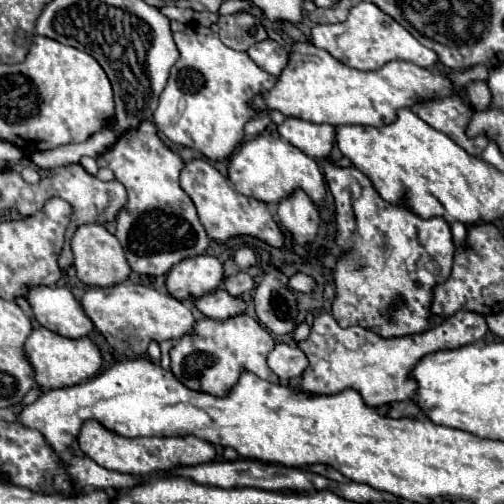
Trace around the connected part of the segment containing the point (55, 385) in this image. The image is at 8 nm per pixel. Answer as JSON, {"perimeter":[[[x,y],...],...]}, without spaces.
{"perimeter":[[[45,327],[35,329],[27,341],[25,341],[25,353],[35,369],[35,381],[41,385],[41,389],[59,389],[59,387],[71,387],[77,383],[83,383],[97,375],[101,369],[101,353],[97,345],[89,337],[79,339],[67,339],[59,333],[53,333]]]}

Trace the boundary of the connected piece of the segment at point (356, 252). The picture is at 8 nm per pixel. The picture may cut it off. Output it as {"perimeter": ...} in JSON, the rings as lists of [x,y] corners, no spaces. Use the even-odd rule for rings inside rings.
{"perimeter":[[[325,161],[323,167],[325,181],[335,197],[337,209],[337,227],[339,237],[337,245],[343,253],[337,257],[333,277],[335,277],[335,301],[333,301],[333,317],[341,327],[361,325],[365,329],[375,331],[381,337],[401,337],[413,335],[429,329],[429,305],[433,297],[433,287],[443,283],[453,265],[455,243],[451,235],[451,227],[443,217],[423,219],[415,215],[405,203],[387,203],[375,191],[371,179],[363,175],[355,167],[335,167],[331,161]]]}

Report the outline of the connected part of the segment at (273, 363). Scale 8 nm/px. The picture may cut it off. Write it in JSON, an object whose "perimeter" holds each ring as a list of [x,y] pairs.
{"perimeter":[[[279,343],[267,355],[267,365],[279,377],[281,383],[289,383],[291,379],[297,379],[305,371],[307,363],[309,361],[305,353],[301,353],[301,349],[297,349],[295,345]]]}

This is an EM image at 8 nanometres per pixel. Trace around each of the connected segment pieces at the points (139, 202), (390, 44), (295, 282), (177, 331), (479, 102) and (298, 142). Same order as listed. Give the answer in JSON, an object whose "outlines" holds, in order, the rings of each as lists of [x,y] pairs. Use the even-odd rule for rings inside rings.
{"outlines":[[[[153,121],[125,131],[113,147],[97,157],[99,167],[109,167],[115,179],[127,189],[127,205],[117,213],[117,233],[131,269],[139,275],[165,275],[173,265],[187,257],[207,251],[209,237],[197,217],[189,195],[179,187],[183,161],[157,135]]],[[[359,3],[349,11],[347,21],[333,23],[333,25],[315,25],[311,29],[311,41],[319,49],[329,51],[333,57],[337,57],[341,63],[361,69],[361,71],[373,71],[381,69],[385,63],[403,59],[417,67],[431,69],[437,63],[437,53],[423,47],[407,29],[403,29],[397,21],[393,21],[389,15],[381,13],[377,5],[373,3]]],[[[297,273],[289,279],[289,287],[295,289],[295,291],[301,291],[301,293],[313,293],[315,285],[317,285],[317,281],[311,275],[305,275],[305,273]]],[[[133,283],[89,289],[81,299],[81,307],[87,313],[87,317],[93,321],[95,329],[105,337],[105,341],[119,355],[125,355],[129,359],[143,357],[151,341],[161,343],[167,339],[181,339],[183,335],[191,335],[195,325],[195,317],[189,305],[167,293],[163,295],[153,287],[133,285]]],[[[475,81],[467,87],[465,91],[465,99],[469,101],[469,105],[473,105],[473,109],[477,111],[485,111],[491,107],[491,91],[487,87],[485,81]]],[[[295,117],[285,119],[277,127],[279,135],[295,145],[299,151],[313,159],[325,159],[333,147],[333,137],[335,137],[335,127],[333,125],[315,125],[307,123]]]]}

